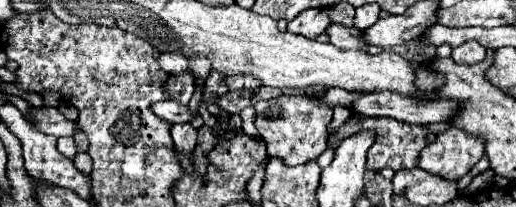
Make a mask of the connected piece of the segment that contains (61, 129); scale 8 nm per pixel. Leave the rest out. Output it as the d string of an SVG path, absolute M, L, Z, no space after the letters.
M34 107L32 115L36 119L36 127L54 137L72 137L80 127L76 121L68 121L58 109L50 107Z

